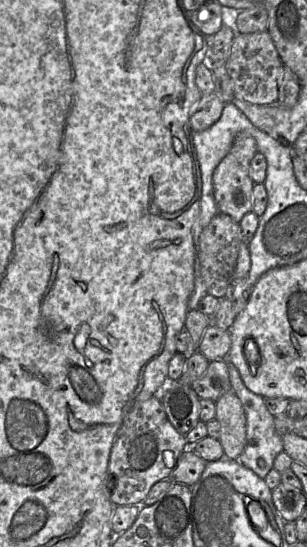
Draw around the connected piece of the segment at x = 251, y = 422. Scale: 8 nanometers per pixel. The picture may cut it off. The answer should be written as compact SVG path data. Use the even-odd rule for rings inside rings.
M228 363L228 371L232 390L241 401L246 416L246 446L237 460L264 479L268 472L274 468L276 456L284 450L282 436L275 429L274 416L268 411L265 399L244 385L239 372L232 364Z

